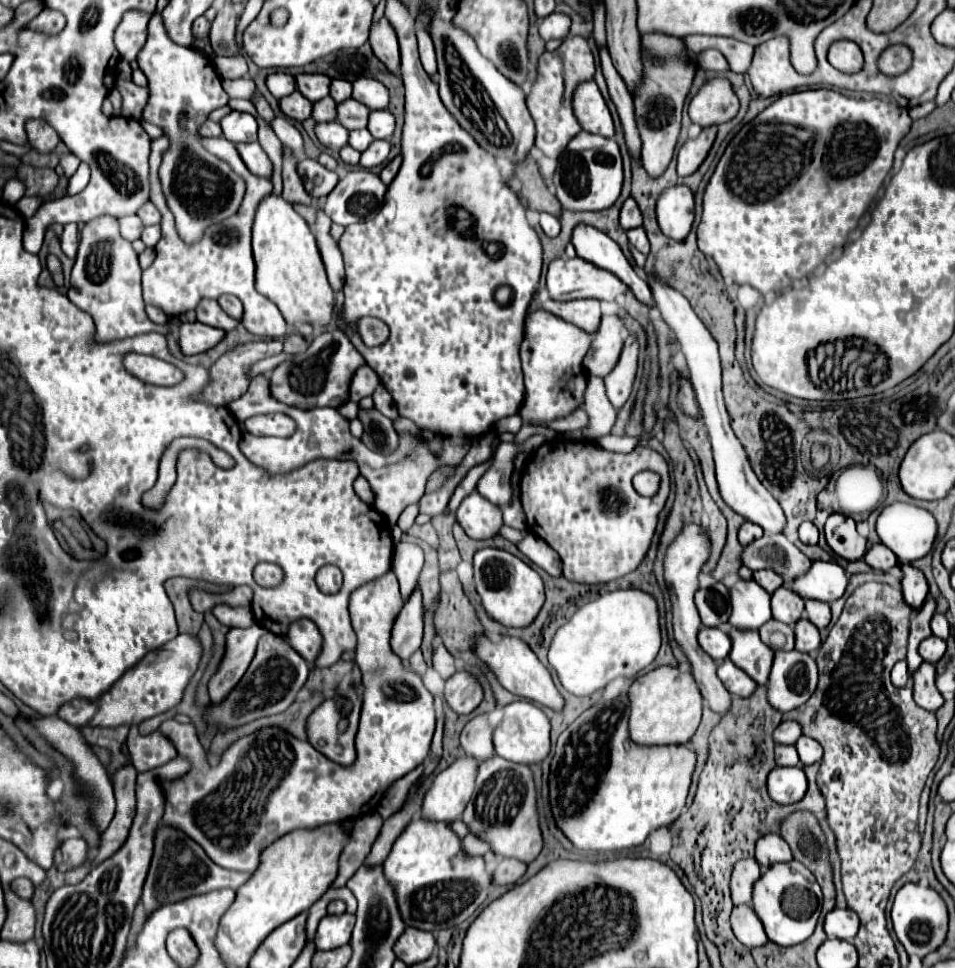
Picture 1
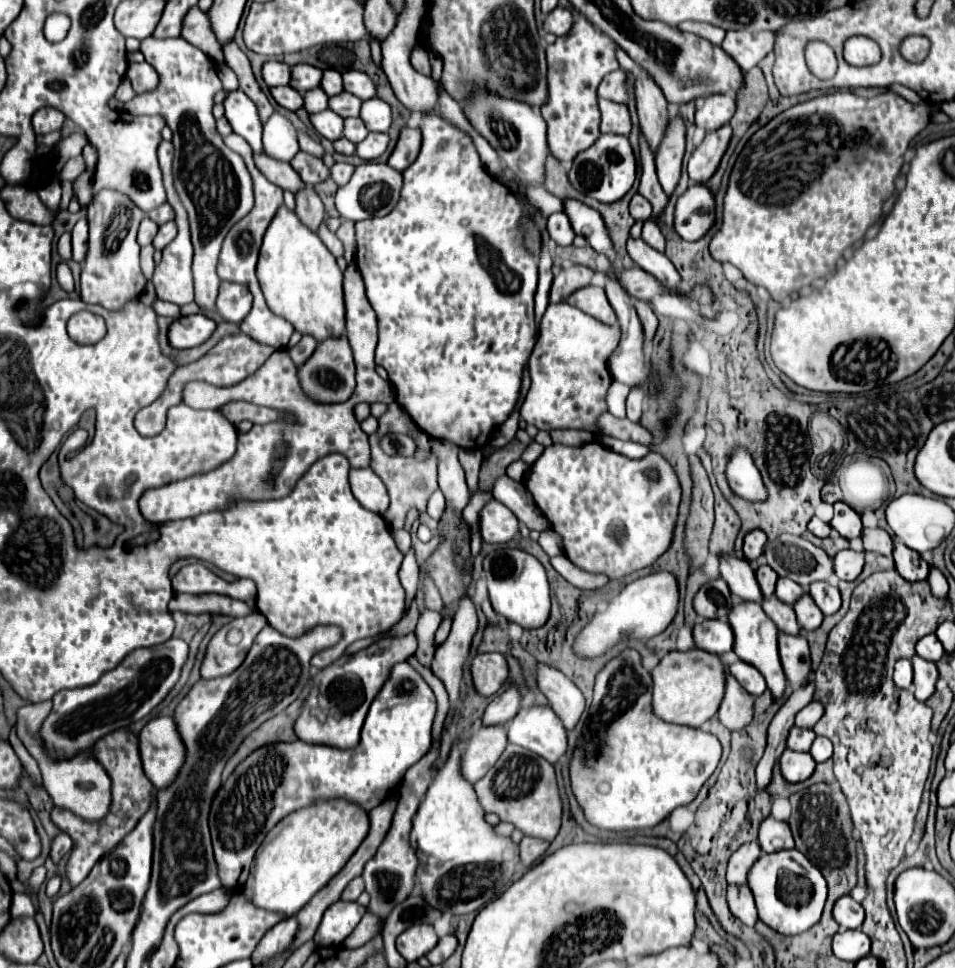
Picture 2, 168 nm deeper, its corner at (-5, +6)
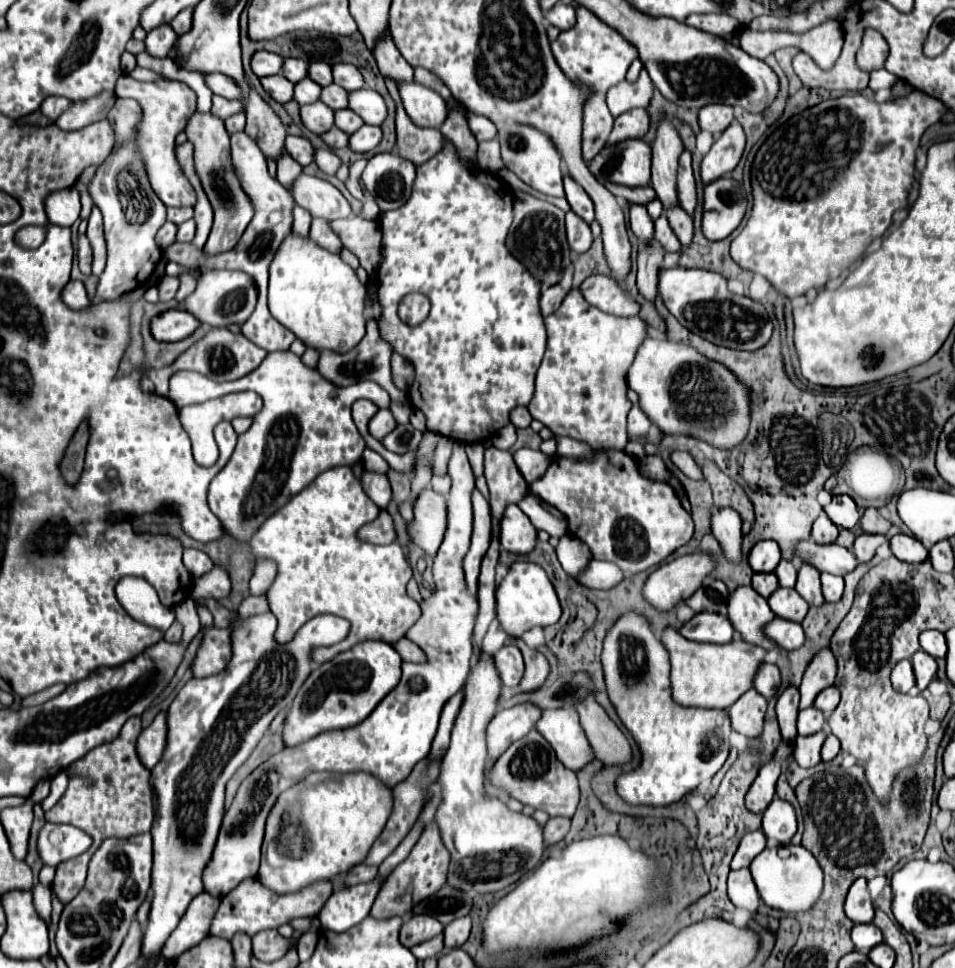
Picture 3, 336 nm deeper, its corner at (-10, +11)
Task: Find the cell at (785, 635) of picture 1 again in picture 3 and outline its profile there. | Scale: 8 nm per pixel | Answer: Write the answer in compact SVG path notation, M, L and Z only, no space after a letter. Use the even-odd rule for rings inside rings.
M777 588L769 596L769 606L779 618L787 618L793 622L801 622L809 610L809 604L799 596L797 590L793 588Z

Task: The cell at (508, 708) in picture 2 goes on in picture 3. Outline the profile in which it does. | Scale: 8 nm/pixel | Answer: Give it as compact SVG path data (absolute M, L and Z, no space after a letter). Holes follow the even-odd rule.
M519 642L519 650L523 652L523 658L525 658L525 676L523 676L523 682L519 684L519 692L531 692L541 688L545 678L549 676L547 658L535 648L529 648L525 642Z

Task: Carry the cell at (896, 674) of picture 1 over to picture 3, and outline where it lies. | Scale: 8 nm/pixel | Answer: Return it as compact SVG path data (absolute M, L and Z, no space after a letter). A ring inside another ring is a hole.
M901 660L893 668L893 672L891 672L891 684L901 694L915 692L915 676L913 676L913 666L911 666L909 660Z

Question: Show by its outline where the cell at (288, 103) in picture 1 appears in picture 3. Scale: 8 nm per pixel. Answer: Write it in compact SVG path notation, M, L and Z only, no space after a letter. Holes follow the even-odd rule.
M273 74L273 76L263 76L261 78L261 86L265 88L265 92L269 92L269 96L279 102L285 104L293 98L293 84L287 82L287 78L283 78L281 74Z

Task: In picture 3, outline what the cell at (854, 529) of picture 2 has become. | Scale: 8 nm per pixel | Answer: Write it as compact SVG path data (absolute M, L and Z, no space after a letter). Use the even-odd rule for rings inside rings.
M833 496L833 500L823 508L825 514L839 526L839 528L855 528L859 524L859 508L849 496Z

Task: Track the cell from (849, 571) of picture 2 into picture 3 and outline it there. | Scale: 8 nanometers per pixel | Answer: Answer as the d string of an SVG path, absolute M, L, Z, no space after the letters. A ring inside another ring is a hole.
M861 534L857 536L853 544L853 552L859 558L859 562L869 562L875 556L875 550L885 542L887 538L883 534Z

